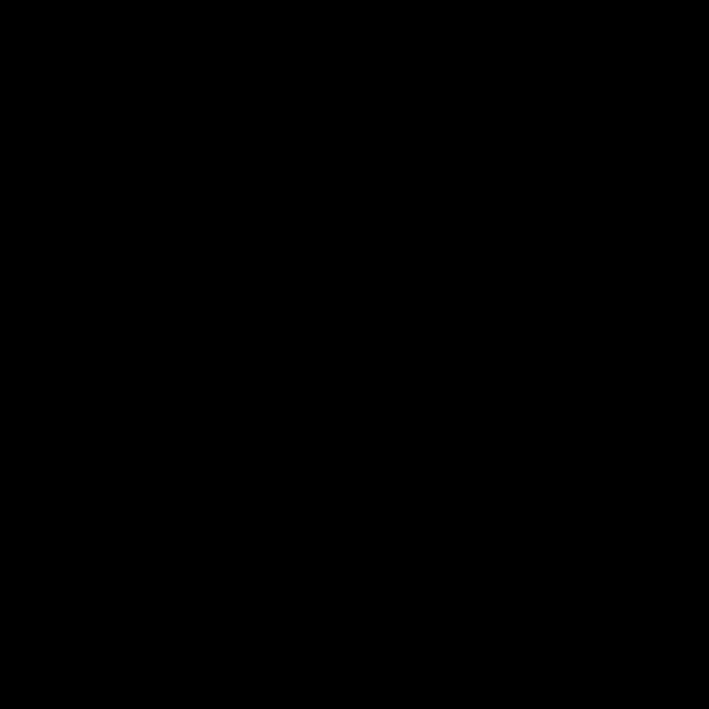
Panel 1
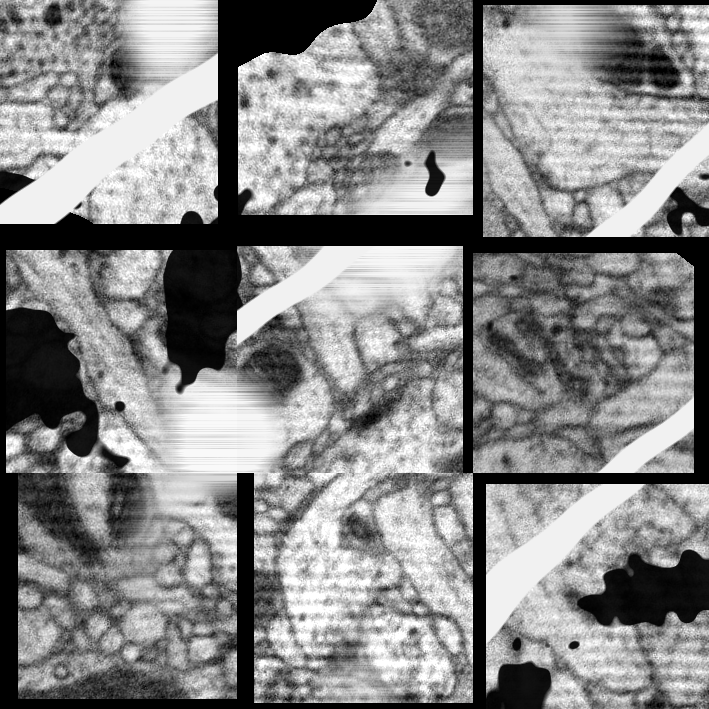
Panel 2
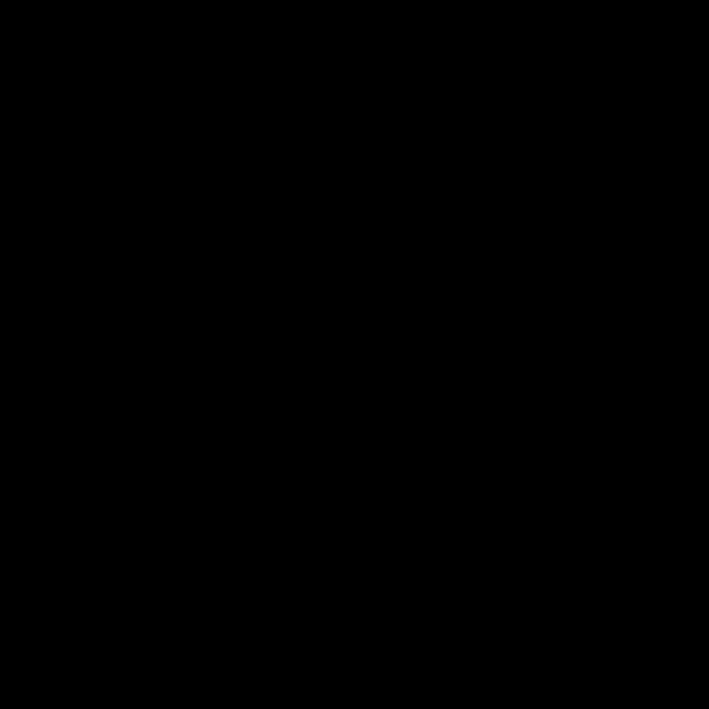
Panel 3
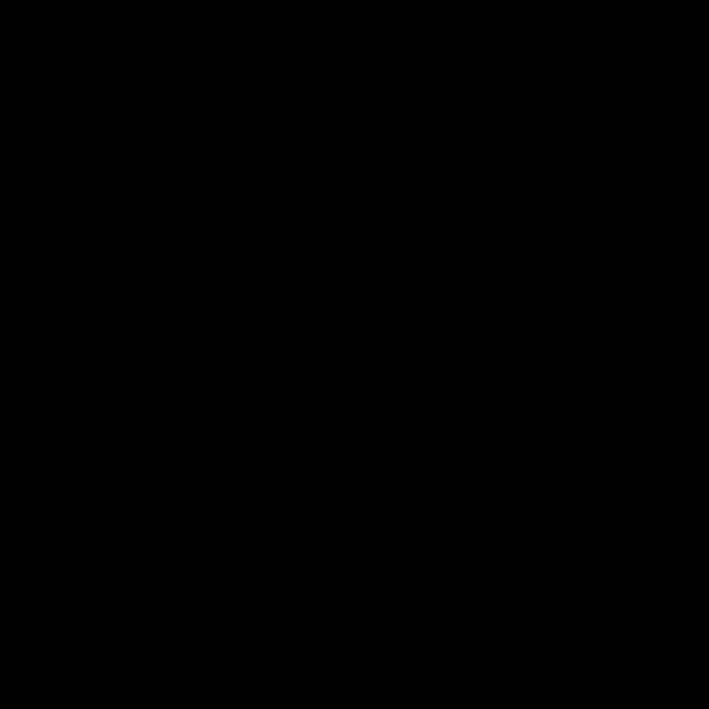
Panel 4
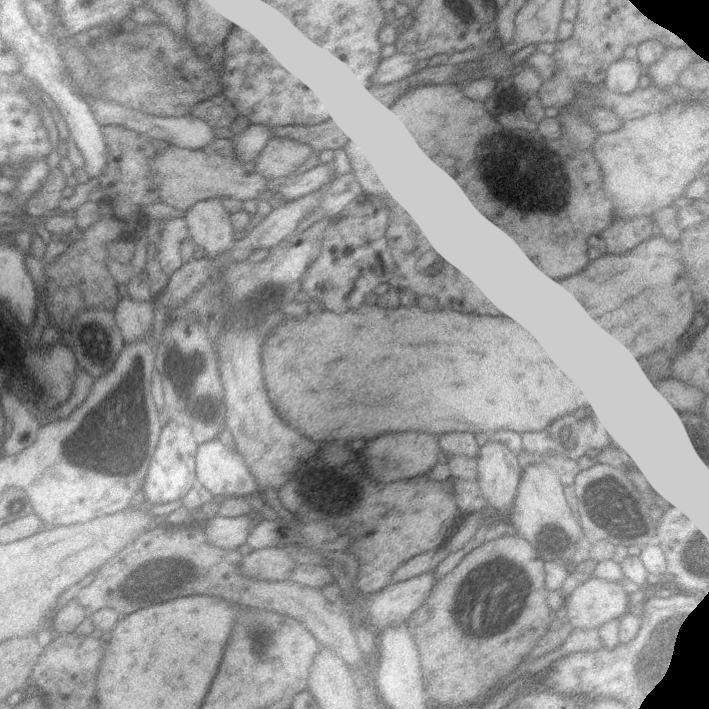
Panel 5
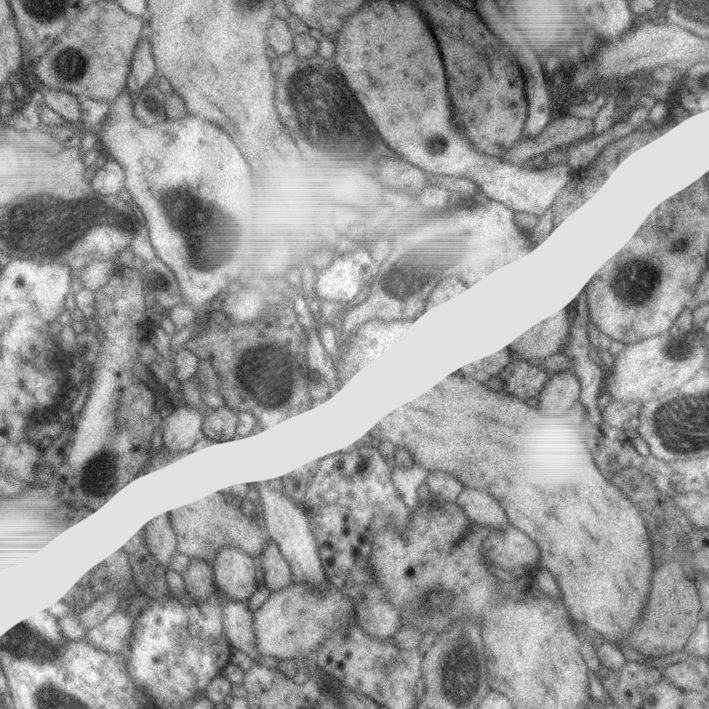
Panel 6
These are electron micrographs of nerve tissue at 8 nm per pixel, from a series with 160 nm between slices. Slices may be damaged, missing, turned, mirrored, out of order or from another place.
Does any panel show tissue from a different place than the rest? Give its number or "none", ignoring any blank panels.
none

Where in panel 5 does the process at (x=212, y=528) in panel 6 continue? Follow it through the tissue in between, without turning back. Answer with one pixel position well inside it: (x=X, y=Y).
(x=189, y=175)

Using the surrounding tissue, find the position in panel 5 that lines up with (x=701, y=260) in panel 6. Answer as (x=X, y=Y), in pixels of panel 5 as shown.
(x=540, y=639)

